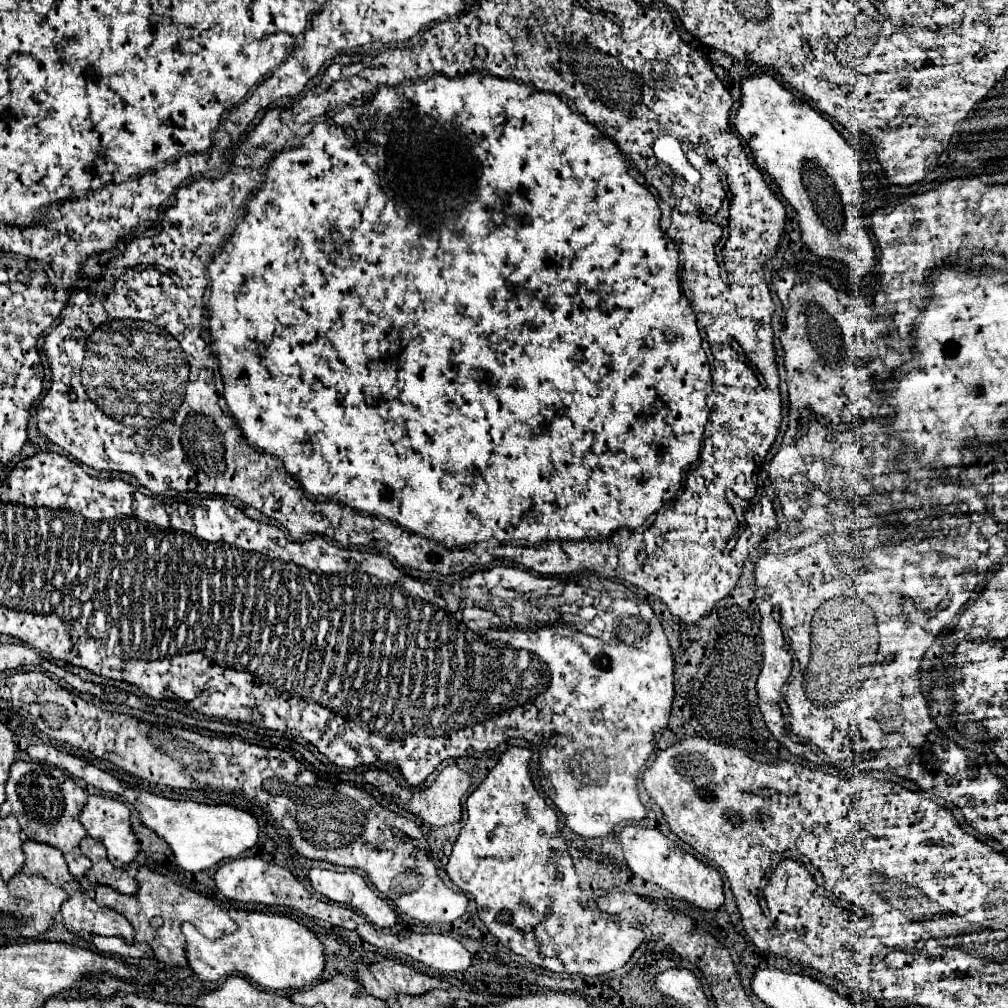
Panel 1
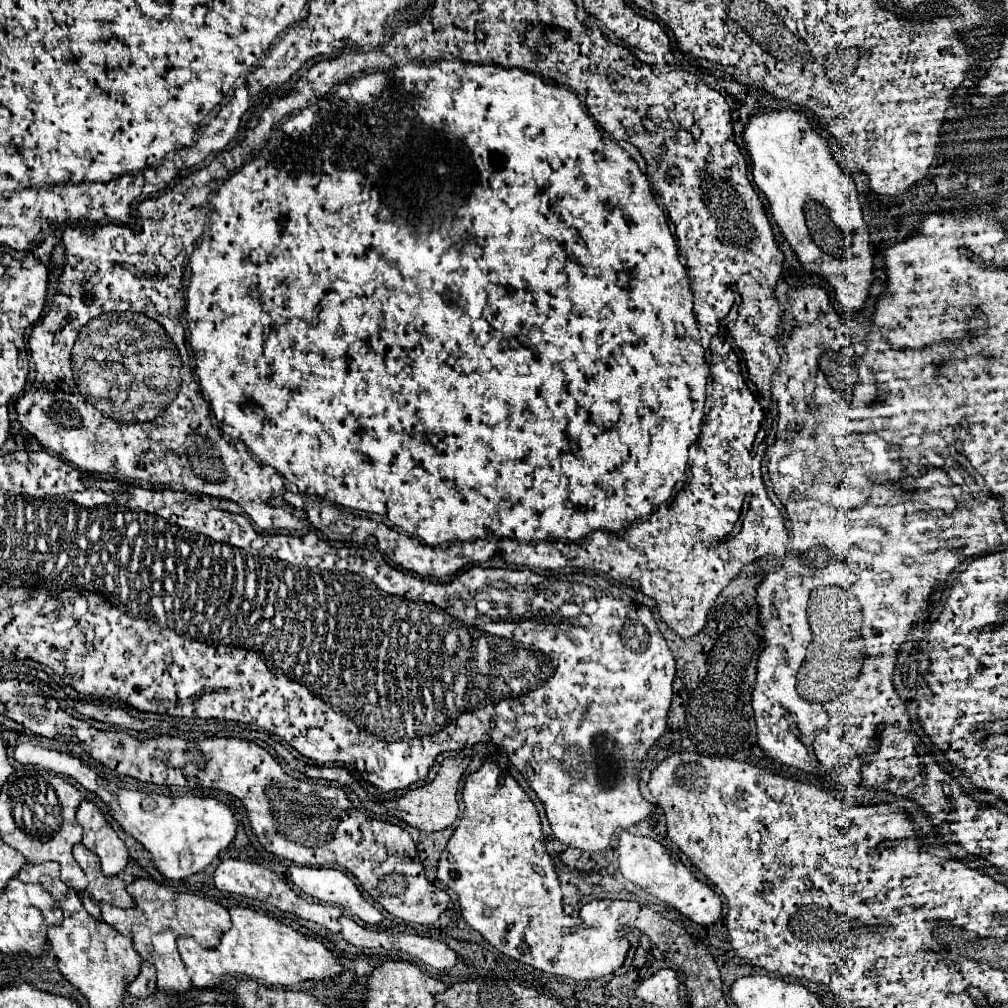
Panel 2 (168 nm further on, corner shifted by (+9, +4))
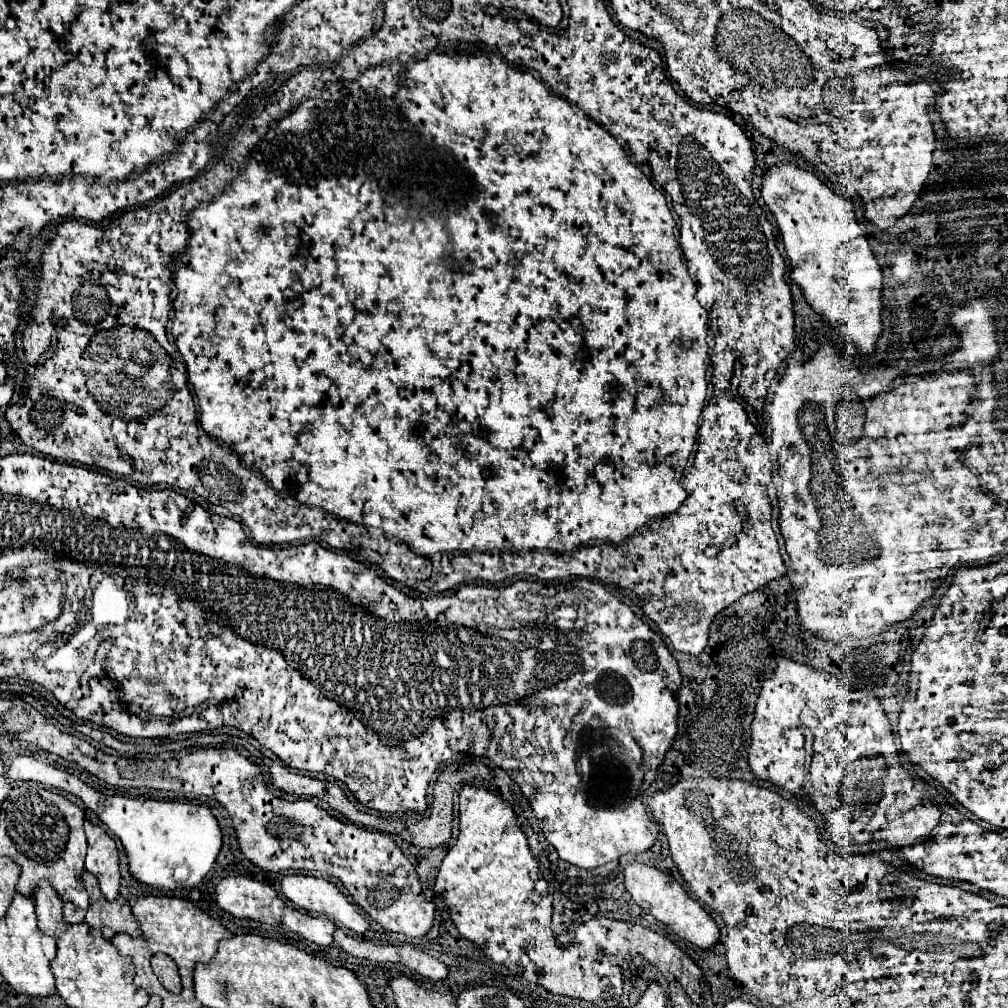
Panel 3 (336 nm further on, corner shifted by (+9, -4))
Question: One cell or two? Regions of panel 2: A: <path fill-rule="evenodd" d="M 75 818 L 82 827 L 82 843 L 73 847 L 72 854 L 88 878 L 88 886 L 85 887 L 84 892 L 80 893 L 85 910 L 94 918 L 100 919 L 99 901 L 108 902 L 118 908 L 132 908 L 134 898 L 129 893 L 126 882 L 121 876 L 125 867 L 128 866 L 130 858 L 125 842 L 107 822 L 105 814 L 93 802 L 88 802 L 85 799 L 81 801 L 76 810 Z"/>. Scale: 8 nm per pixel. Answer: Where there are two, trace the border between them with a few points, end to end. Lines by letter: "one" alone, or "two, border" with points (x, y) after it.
A: two, border (81, 843), (99, 858), (101, 870), (106, 875), (120, 875)

